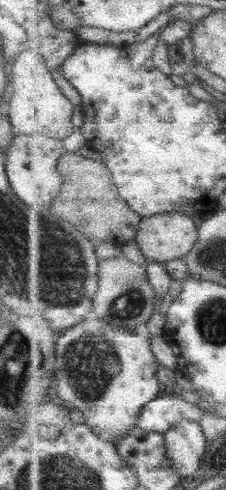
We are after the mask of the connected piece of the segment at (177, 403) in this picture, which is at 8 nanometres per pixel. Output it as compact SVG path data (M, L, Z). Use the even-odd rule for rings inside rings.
M160 395L143 407L138 425L149 432L165 434L173 425L182 421L200 421L205 410L184 401L180 395Z

